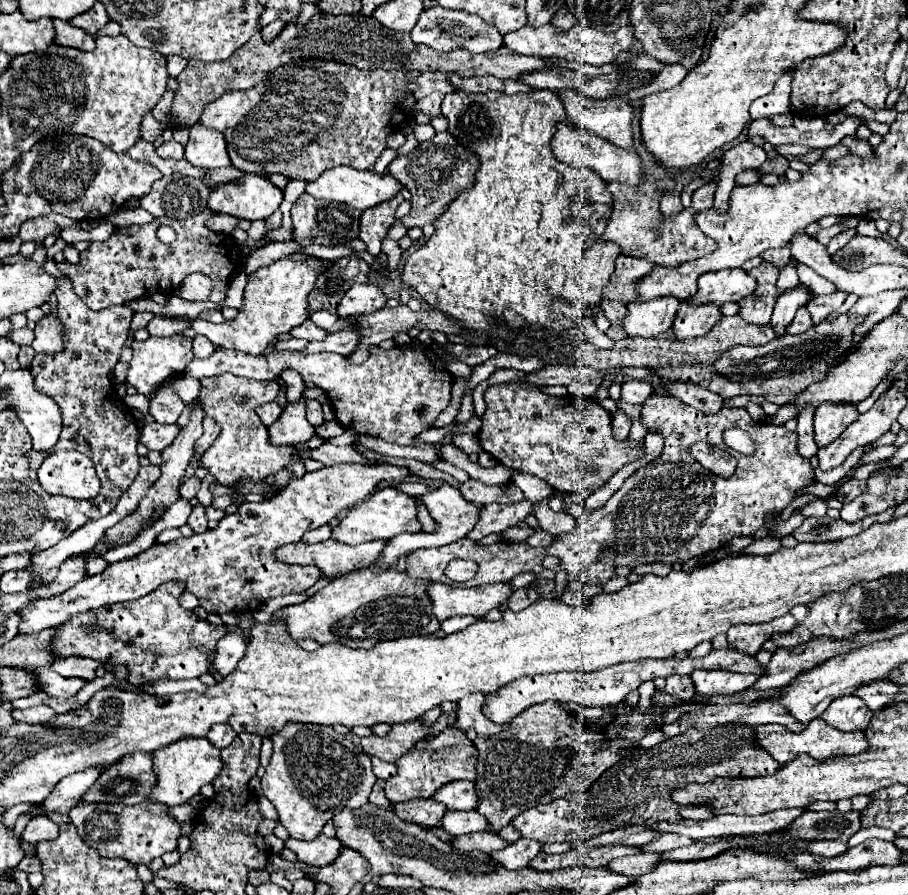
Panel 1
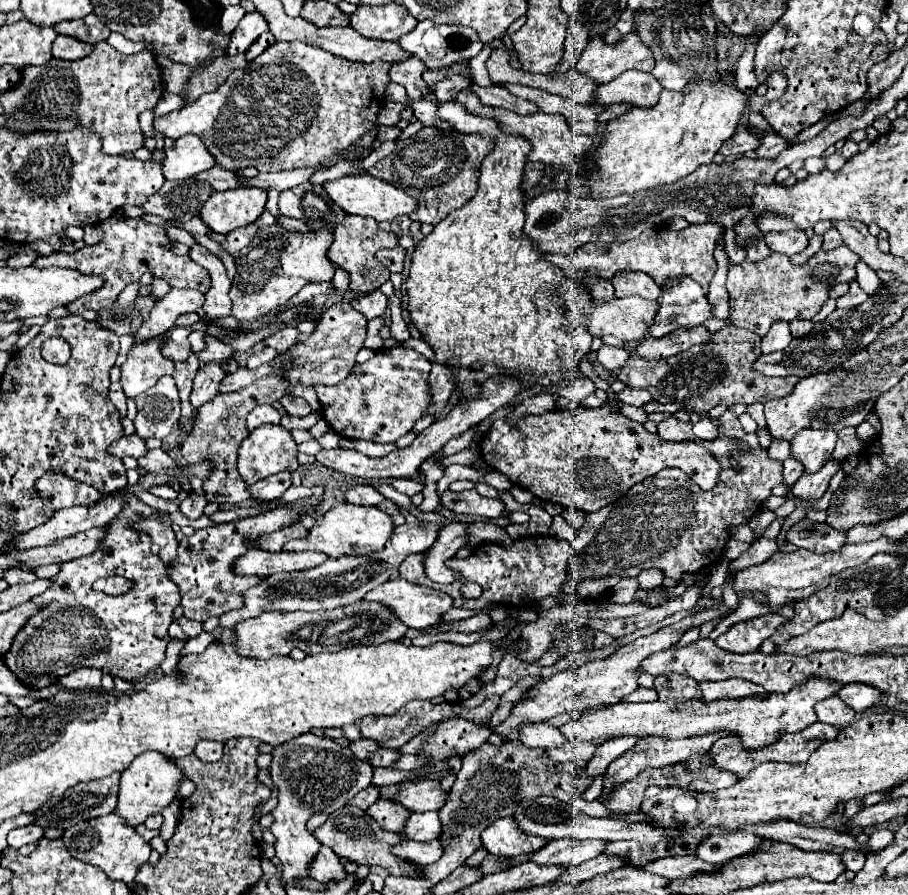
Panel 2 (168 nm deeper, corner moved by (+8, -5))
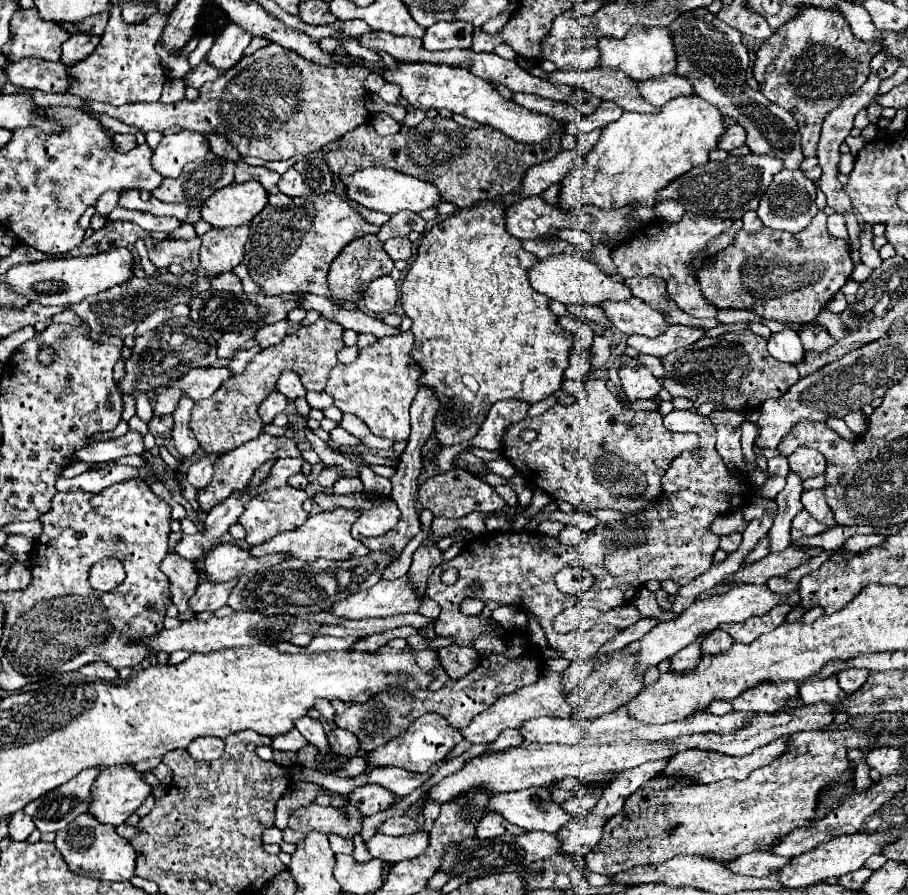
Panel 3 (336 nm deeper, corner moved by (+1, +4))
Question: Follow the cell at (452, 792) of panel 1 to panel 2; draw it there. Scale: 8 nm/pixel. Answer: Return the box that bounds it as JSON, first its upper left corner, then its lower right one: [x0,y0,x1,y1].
[392,781,446,811]

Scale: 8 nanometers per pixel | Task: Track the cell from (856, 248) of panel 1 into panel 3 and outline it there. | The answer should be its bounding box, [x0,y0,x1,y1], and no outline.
[699,212,853,324]

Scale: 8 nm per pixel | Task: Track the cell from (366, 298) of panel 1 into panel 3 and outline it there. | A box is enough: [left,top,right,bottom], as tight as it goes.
[363,276,399,314]

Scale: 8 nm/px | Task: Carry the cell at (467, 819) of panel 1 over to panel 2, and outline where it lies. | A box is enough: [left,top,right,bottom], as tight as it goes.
[400,811,440,841]

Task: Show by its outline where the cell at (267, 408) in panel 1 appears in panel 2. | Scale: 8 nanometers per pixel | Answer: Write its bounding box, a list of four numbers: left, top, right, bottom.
[248,405,280,431]

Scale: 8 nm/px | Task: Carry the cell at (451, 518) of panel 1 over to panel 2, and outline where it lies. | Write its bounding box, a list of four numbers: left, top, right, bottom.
[220,523,442,629]

